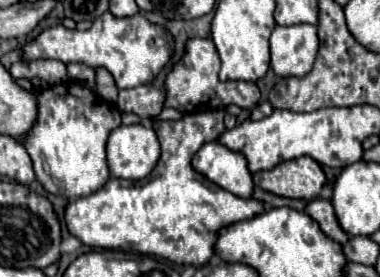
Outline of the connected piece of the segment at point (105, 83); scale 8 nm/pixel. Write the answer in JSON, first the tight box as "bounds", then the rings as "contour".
{"bounds":[96,68,118,104],"contour":[[[96,68],[96,94],[106,102],[116,104],[118,88],[116,88],[112,74],[106,68]]]}

